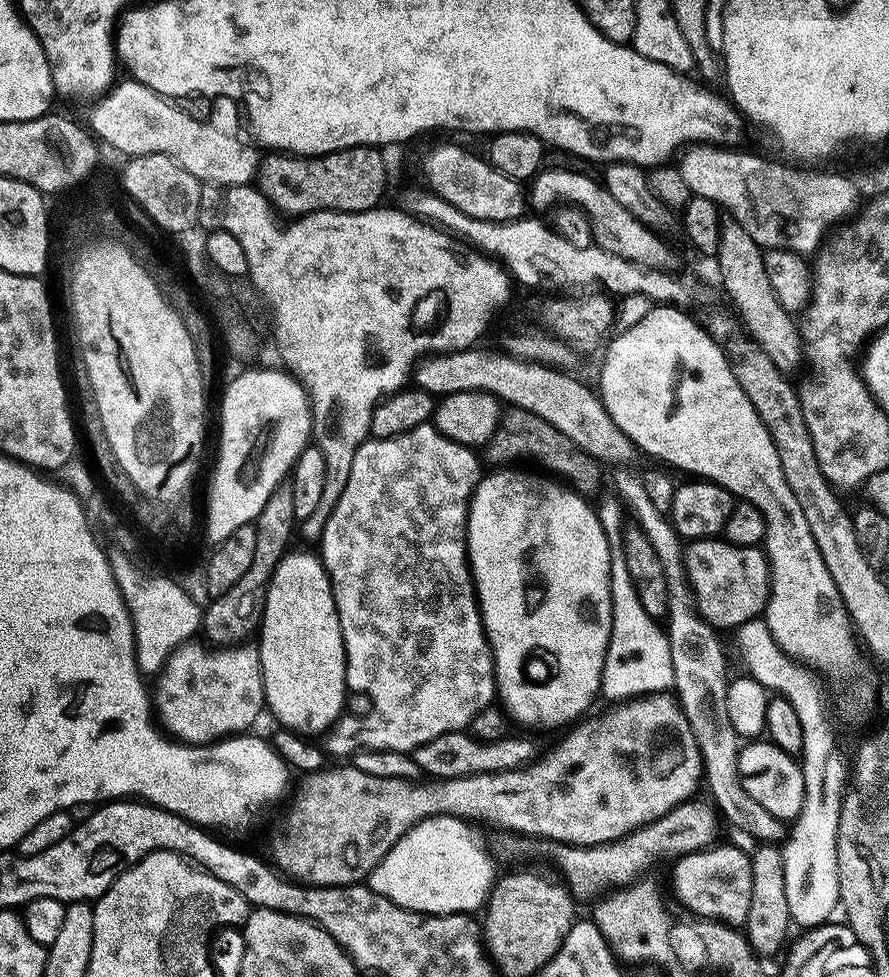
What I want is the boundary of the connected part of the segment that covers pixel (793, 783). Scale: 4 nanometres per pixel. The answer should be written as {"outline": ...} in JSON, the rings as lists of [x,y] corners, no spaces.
{"outline":[[[752,742],[740,750],[740,774],[744,789],[758,806],[783,822],[795,822],[805,815],[808,803],[806,772],[793,757],[771,742]]]}

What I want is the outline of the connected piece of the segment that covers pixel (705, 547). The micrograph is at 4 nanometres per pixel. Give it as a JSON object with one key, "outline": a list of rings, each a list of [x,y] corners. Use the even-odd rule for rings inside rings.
{"outline":[[[720,538],[693,540],[684,550],[684,570],[688,574],[688,583],[696,594],[696,609],[700,612],[700,617],[713,628],[739,630],[767,613],[768,600],[772,596],[772,569],[767,555],[759,547],[740,548]]]}

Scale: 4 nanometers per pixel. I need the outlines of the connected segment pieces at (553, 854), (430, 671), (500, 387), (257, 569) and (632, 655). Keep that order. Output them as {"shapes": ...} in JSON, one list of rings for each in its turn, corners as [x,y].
{"shapes":[[[[688,801],[670,814],[663,816],[662,819],[658,819],[654,823],[648,824],[636,832],[632,832],[631,835],[613,844],[600,845],[596,848],[576,848],[572,845],[560,844],[556,841],[544,841],[536,837],[523,837],[515,833],[505,832],[500,834],[501,837],[495,842],[494,846],[492,845],[492,848],[499,859],[501,857],[508,862],[518,862],[526,858],[550,858],[560,867],[564,876],[562,877],[563,881],[569,892],[571,892],[577,901],[583,902],[583,900],[592,899],[600,891],[600,893],[607,891],[608,889],[606,888],[608,886],[610,886],[609,888],[629,887],[641,879],[644,873],[647,873],[644,871],[664,860],[674,862],[684,856],[692,856],[696,852],[707,851],[713,847],[719,841],[717,838],[722,822],[717,811],[711,805],[707,803],[704,805],[698,801]]],[[[425,426],[423,428],[415,428],[412,432],[407,432],[405,436],[398,438],[390,438],[389,440],[378,440],[370,438],[358,450],[358,456],[354,458],[354,468],[350,470],[350,480],[346,482],[346,490],[342,490],[342,498],[334,510],[330,514],[330,522],[326,522],[326,530],[324,531],[324,539],[319,541],[318,548],[322,553],[324,568],[328,571],[328,577],[332,583],[334,590],[334,602],[338,610],[338,618],[342,626],[342,638],[344,639],[344,649],[348,655],[348,686],[353,693],[361,692],[364,696],[369,696],[372,699],[372,704],[376,707],[376,713],[373,716],[368,716],[364,720],[364,725],[361,726],[358,721],[352,720],[348,724],[348,729],[344,732],[344,737],[341,740],[332,740],[326,745],[327,751],[333,757],[347,756],[361,753],[365,750],[370,752],[376,751],[394,751],[407,754],[415,753],[417,748],[426,746],[426,742],[434,742],[434,738],[442,738],[451,732],[463,732],[471,729],[474,718],[478,718],[478,714],[482,714],[482,710],[493,707],[497,703],[498,693],[496,690],[496,663],[492,657],[492,647],[488,641],[488,635],[484,629],[484,623],[480,617],[480,601],[476,598],[476,581],[472,578],[472,566],[468,562],[468,505],[472,503],[472,496],[476,492],[477,486],[480,485],[482,479],[482,471],[480,472],[480,460],[475,451],[471,448],[464,448],[460,444],[455,444],[453,440],[447,440],[445,436],[438,431],[435,426]]],[[[482,349],[427,357],[417,365],[414,373],[415,385],[434,398],[458,393],[490,393],[505,405],[520,408],[549,422],[559,433],[570,438],[576,448],[590,454],[604,466],[612,464],[614,468],[630,468],[641,460],[640,449],[630,438],[626,438],[621,428],[613,422],[600,396],[593,389],[591,391],[584,383],[547,365]]],[[[285,482],[280,485],[280,488],[275,494],[270,498],[270,502],[266,502],[266,510],[262,510],[262,514],[255,522],[254,525],[256,529],[256,533],[258,534],[258,551],[254,554],[254,562],[250,565],[250,570],[243,576],[243,578],[238,581],[238,586],[234,586],[234,590],[230,590],[226,594],[222,594],[221,596],[215,597],[211,601],[212,605],[209,606],[209,608],[206,608],[206,611],[203,613],[202,616],[202,632],[203,635],[208,635],[207,643],[212,646],[219,646],[221,648],[231,648],[233,646],[240,646],[243,645],[245,642],[251,641],[248,640],[257,635],[258,629],[262,623],[262,617],[264,615],[264,603],[266,602],[266,598],[268,597],[268,583],[272,581],[273,574],[276,573],[276,567],[280,565],[280,561],[284,559],[286,553],[289,551],[290,545],[288,545],[288,542],[291,540],[292,535],[297,535],[298,532],[298,521],[296,518],[296,515],[294,514],[294,490],[292,489],[291,483]]],[[[609,494],[608,497],[605,498],[601,504],[598,504],[598,511],[600,513],[600,521],[602,522],[602,526],[606,530],[606,534],[608,535],[608,541],[610,542],[610,546],[612,549],[612,601],[614,602],[614,630],[612,631],[612,641],[610,642],[610,646],[608,647],[608,653],[606,654],[606,666],[604,667],[604,687],[602,689],[603,699],[608,699],[612,701],[608,702],[627,702],[633,698],[639,698],[642,696],[655,696],[657,694],[668,694],[675,689],[676,686],[676,675],[674,674],[674,658],[672,657],[672,643],[668,641],[667,631],[655,620],[654,618],[650,618],[650,614],[646,614],[646,610],[642,607],[642,602],[638,598],[638,590],[634,586],[634,582],[630,578],[630,570],[626,566],[626,562],[624,561],[624,534],[626,523],[624,524],[624,516],[626,520],[626,509],[621,503],[619,499],[615,495]]]]}

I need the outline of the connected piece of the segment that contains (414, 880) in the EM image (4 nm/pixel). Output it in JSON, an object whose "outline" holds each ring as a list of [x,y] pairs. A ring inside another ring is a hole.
{"outline":[[[436,816],[420,823],[399,840],[398,846],[372,872],[368,886],[411,912],[433,916],[476,914],[480,907],[481,911],[489,903],[489,893],[498,879],[498,871],[492,865],[493,853],[483,848],[481,840],[471,828],[467,821],[452,816]]]}

